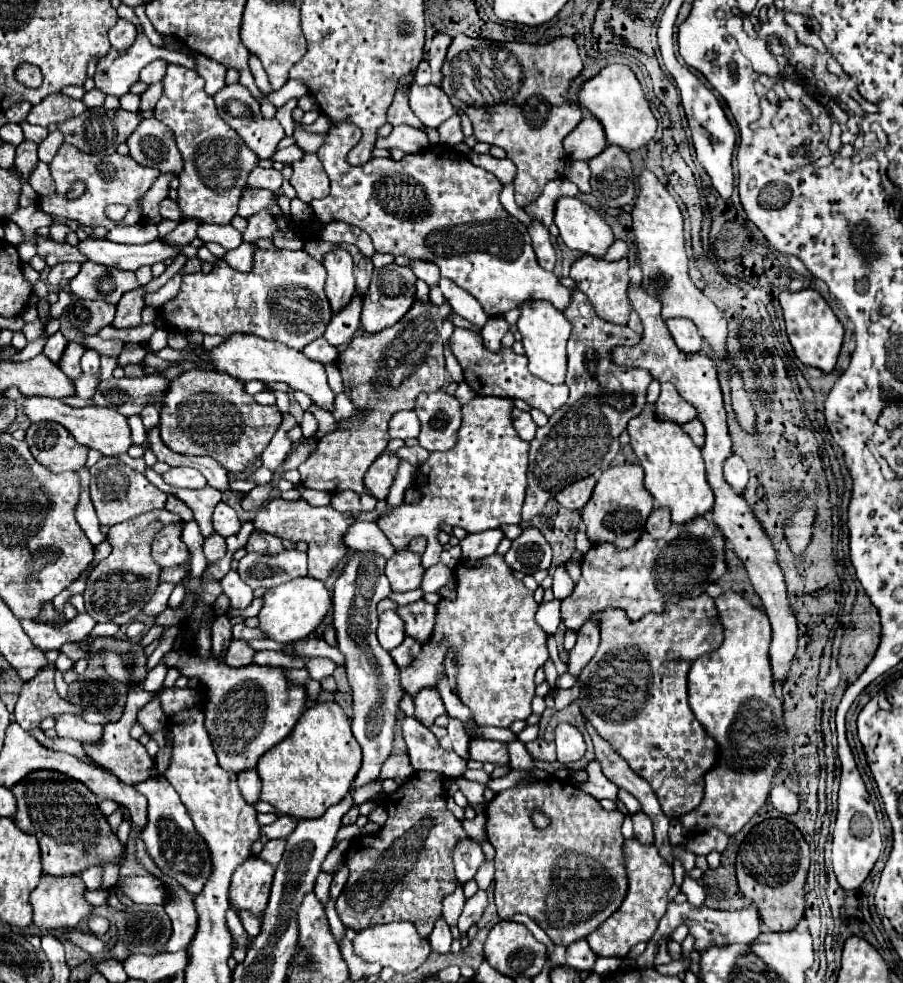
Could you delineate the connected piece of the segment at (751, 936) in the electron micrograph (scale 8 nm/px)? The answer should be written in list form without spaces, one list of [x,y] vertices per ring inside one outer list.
[[[669,903],[665,915],[661,917],[661,923],[657,925],[655,935],[647,941],[647,949],[643,951],[643,955],[637,957],[637,965],[639,967],[653,967],[655,965],[655,957],[657,957],[657,945],[663,937],[669,937],[681,923],[685,923],[689,927],[689,935],[695,937],[695,951],[703,951],[705,947],[727,947],[733,943],[751,943],[757,939],[757,935],[761,933],[761,919],[755,907],[745,907],[745,909],[735,909],[735,911],[719,911],[719,909],[711,909],[707,905],[701,907],[691,907],[687,903],[683,905],[675,905]]]

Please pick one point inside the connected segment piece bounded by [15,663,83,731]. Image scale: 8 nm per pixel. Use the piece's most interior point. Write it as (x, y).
(39, 700)

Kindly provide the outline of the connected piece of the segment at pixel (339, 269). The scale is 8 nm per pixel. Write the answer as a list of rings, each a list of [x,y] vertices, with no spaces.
[[[335,249],[325,255],[323,267],[327,269],[325,295],[331,303],[333,315],[337,315],[337,311],[343,311],[355,295],[353,259],[345,249]]]

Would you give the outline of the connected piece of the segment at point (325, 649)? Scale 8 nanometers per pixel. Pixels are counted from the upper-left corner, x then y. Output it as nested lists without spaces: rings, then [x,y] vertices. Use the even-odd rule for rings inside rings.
[[[305,637],[305,639],[301,639],[301,641],[291,643],[289,649],[295,651],[297,655],[305,655],[305,657],[329,657],[329,659],[335,661],[337,665],[343,665],[343,655],[341,655],[341,651],[337,651],[337,647],[329,647],[323,639]]]

